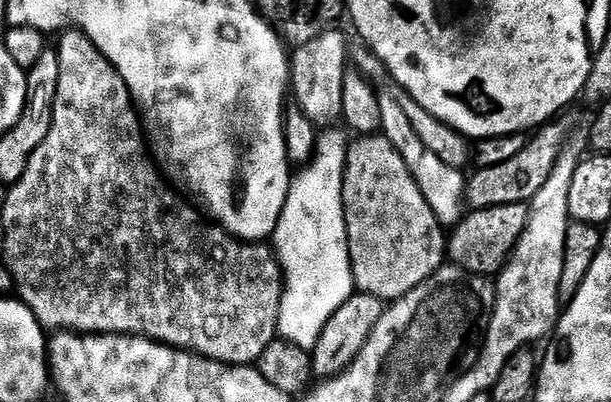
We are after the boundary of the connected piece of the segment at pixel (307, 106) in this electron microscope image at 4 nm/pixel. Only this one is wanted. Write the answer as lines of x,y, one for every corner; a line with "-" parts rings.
328,30
308,39
295,52
293,49
290,57
290,88
295,103
317,125
336,120
342,112
343,78
348,70
345,36
336,30

